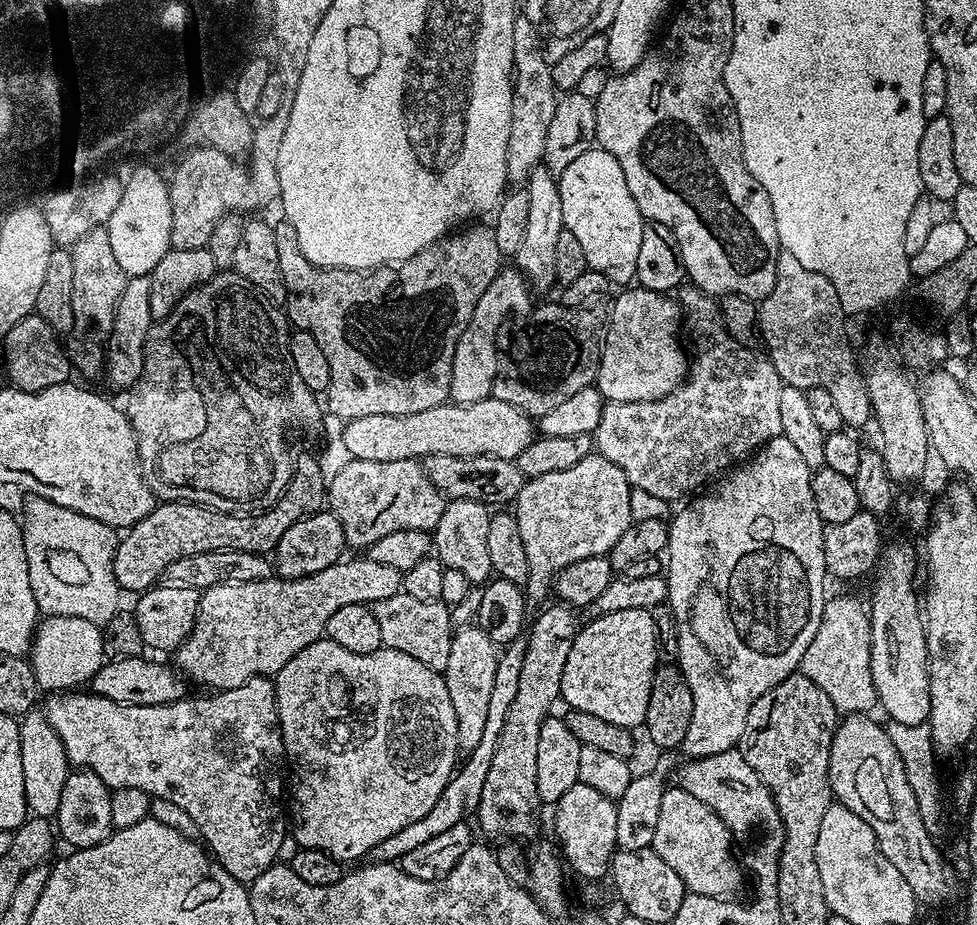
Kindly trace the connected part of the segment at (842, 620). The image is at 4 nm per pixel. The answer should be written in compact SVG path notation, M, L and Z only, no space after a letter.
M852 596L829 597L817 634L806 648L800 671L826 692L841 715L863 715L876 708L872 678L872 621L869 611Z

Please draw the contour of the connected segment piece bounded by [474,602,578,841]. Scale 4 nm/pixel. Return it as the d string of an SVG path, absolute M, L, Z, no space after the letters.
M563 602L555 603L544 606L549 608L542 609L533 624L531 621L518 691L510 711L506 713L494 760L482 789L480 807L474 815L476 820L480 819L480 828L489 836L489 841L531 841L536 832L536 807L542 804L538 794L538 737L542 722L553 711L552 703L561 699L562 670L566 666L566 658L570 658L570 646L578 631L577 613Z

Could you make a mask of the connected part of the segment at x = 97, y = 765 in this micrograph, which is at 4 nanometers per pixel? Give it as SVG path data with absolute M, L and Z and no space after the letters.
M255 676L246 681L237 688L226 688L213 691L208 696L200 696L197 700L185 698L183 700L174 700L171 704L159 704L158 706L134 706L133 704L119 704L110 702L110 698L97 696L91 690L68 690L63 694L49 695L48 701L42 705L42 711L50 726L57 732L61 739L62 746L65 747L65 753L68 756L69 765L77 769L88 768L110 790L117 788L133 788L142 790L150 798L166 799L174 802L179 809L188 813L194 820L199 832L199 839L206 845L207 851L211 853L217 864L221 864L231 876L241 882L251 882L257 880L268 868L277 863L280 847L284 844L284 832L286 836L286 808L280 805L280 791L285 791L286 784L280 781L280 763L283 765L286 760L284 750L284 739L280 733L280 715L276 709L276 686L267 676Z

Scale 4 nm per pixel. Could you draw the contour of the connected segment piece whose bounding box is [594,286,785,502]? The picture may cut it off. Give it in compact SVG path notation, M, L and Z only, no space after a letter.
M695 286L681 287L678 303L686 317L686 324L688 320L689 330L700 336L696 340L696 353L691 353L684 381L670 394L657 400L605 403L604 413L594 433L595 451L614 462L614 466L626 474L633 488L646 490L646 494L654 494L654 498L669 502L675 502L687 492L703 489L713 478L731 469L734 462L755 453L769 440L781 435L781 399L785 385L767 355L760 353L759 356L755 347L740 344L725 330L719 303L707 292Z

